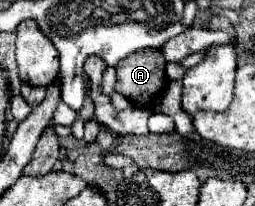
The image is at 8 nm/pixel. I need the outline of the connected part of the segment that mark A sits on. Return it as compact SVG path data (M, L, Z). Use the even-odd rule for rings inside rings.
M144 48L130 54L116 66L116 92L134 100L138 106L152 102L166 86L166 64L168 62L164 60L162 52L154 48Z

